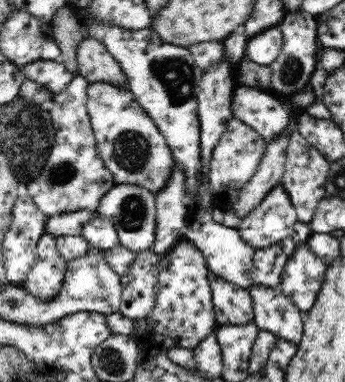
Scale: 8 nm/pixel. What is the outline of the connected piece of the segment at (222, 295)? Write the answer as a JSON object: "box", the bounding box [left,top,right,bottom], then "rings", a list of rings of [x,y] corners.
{"box":[208,273,254,327],"rings":[[[212,273],[208,278],[210,278],[210,290],[212,290],[218,327],[224,324],[246,325],[254,322],[254,306],[248,290],[232,285]]]}

